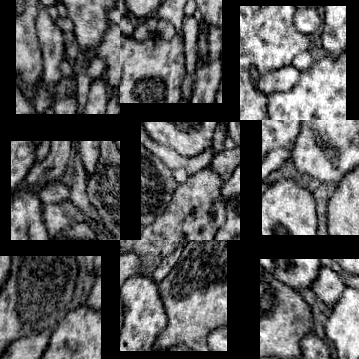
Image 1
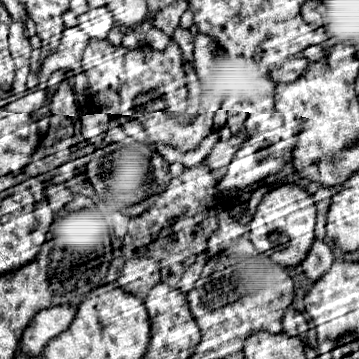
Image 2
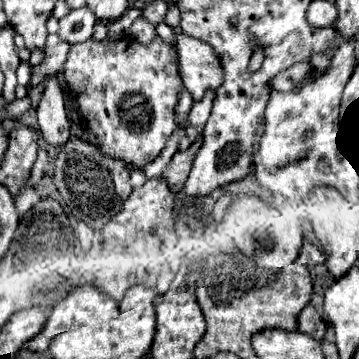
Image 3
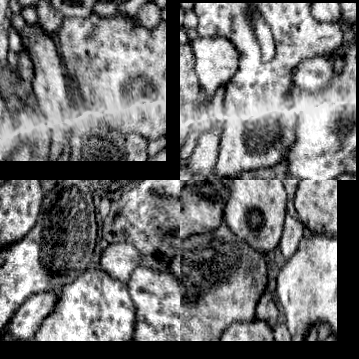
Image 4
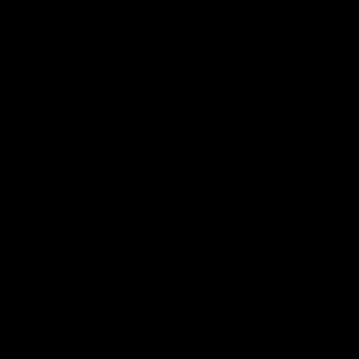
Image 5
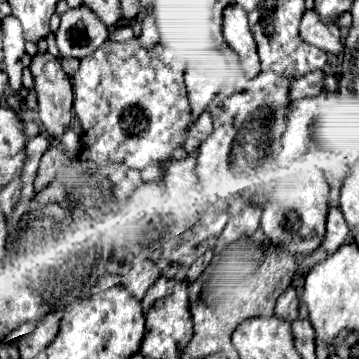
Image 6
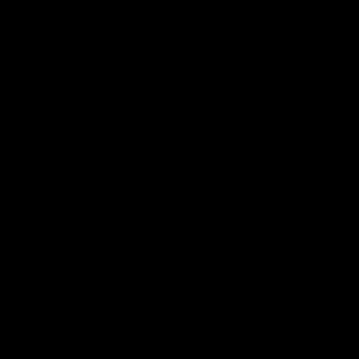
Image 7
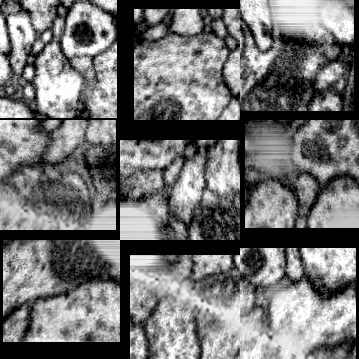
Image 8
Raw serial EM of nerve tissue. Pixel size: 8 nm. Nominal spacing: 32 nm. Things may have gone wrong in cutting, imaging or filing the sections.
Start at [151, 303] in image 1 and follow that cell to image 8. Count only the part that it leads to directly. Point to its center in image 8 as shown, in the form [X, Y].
[174, 349]

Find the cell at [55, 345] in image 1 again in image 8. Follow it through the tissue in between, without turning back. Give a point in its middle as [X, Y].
[84, 328]

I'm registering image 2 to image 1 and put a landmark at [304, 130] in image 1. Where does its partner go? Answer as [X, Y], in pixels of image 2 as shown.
[302, 133]

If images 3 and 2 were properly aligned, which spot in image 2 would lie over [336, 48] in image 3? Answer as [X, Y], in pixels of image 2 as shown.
[333, 45]

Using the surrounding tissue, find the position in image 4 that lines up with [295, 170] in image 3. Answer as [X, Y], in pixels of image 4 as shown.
[326, 159]

